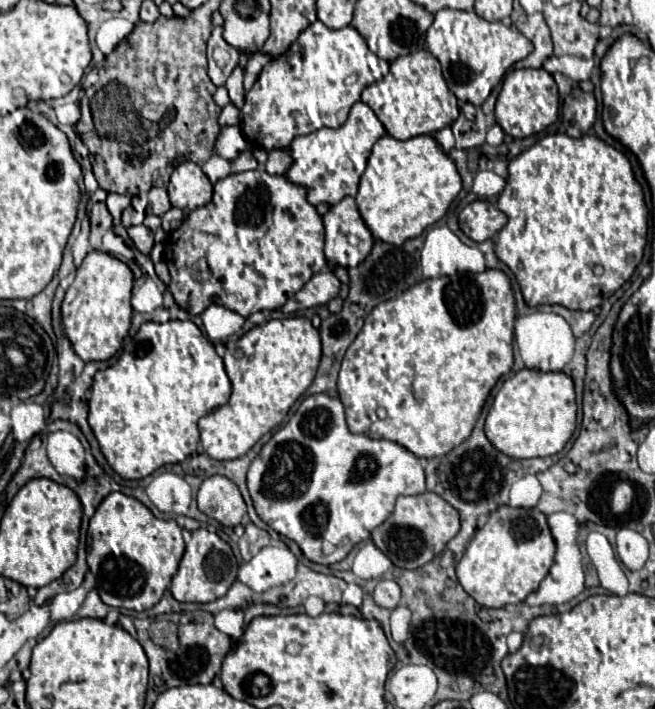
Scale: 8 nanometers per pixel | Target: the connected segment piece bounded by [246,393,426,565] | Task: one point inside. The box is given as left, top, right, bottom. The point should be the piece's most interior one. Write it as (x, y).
(315, 482)

